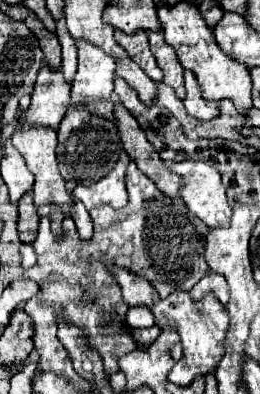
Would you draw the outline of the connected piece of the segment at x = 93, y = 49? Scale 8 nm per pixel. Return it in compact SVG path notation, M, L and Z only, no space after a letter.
M77 40L79 68L71 88L71 106L77 108L83 102L107 100L113 94L115 60L101 48Z

